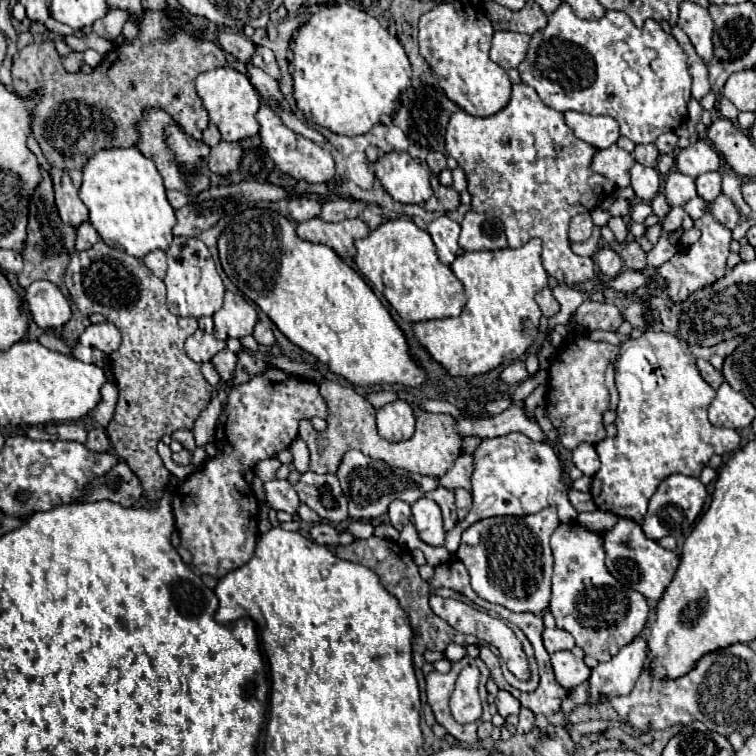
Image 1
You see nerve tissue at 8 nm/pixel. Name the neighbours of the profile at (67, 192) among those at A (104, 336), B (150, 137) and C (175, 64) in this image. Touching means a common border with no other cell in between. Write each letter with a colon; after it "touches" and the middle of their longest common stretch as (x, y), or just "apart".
A: apart
B: apart
C: touches (59, 168)

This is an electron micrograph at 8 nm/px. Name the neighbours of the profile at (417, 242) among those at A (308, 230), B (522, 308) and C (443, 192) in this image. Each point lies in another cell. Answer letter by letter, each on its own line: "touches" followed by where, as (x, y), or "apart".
A: touches (355, 246)
B: touches (463, 306)
C: apart

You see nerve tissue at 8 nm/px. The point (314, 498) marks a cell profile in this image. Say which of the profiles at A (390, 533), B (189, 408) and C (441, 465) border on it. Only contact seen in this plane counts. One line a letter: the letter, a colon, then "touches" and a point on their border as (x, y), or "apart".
A: apart
B: apart
C: touches (321, 473)

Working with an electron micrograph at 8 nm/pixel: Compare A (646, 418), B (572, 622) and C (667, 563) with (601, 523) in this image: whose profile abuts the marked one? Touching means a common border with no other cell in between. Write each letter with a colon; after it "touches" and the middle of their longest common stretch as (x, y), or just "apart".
A: touches (608, 511)
B: touches (588, 529)
C: touches (611, 528)

